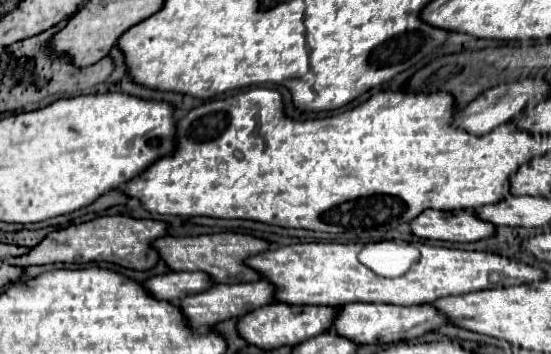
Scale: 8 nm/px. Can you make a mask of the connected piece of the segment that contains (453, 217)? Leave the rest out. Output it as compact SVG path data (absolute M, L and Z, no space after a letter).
M423 211L411 221L411 229L421 239L441 241L479 241L495 235L499 227L481 223L473 211Z

